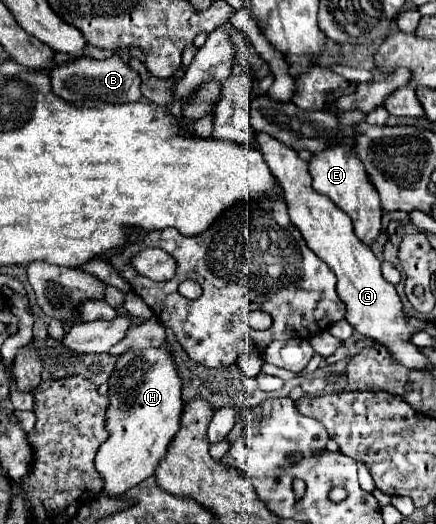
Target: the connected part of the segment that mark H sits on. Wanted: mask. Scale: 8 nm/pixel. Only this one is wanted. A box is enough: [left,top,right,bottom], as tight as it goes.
[96,345,182,497]

